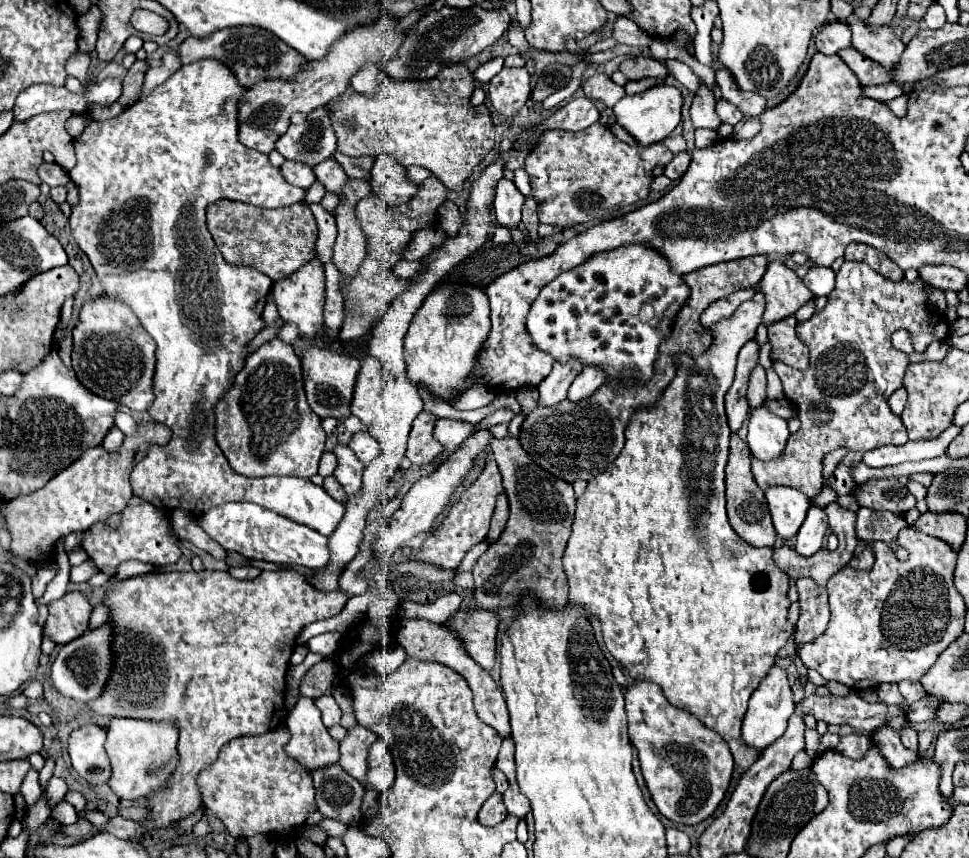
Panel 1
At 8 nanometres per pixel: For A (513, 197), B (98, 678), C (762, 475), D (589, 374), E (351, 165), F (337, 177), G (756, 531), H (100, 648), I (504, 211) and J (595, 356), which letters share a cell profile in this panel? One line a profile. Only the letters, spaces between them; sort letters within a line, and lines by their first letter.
A I
B H
C
D
E
F
G
J

